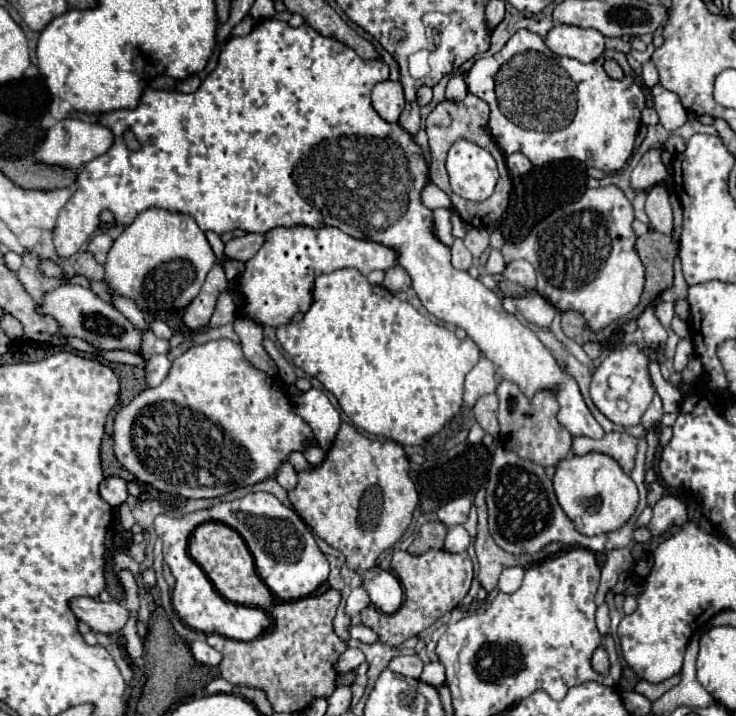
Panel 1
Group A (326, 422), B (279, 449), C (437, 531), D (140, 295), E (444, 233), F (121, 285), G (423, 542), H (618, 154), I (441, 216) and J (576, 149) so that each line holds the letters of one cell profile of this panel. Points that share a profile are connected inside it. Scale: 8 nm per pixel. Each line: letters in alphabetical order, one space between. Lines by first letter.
A
B
C G
D F
E I
H J

